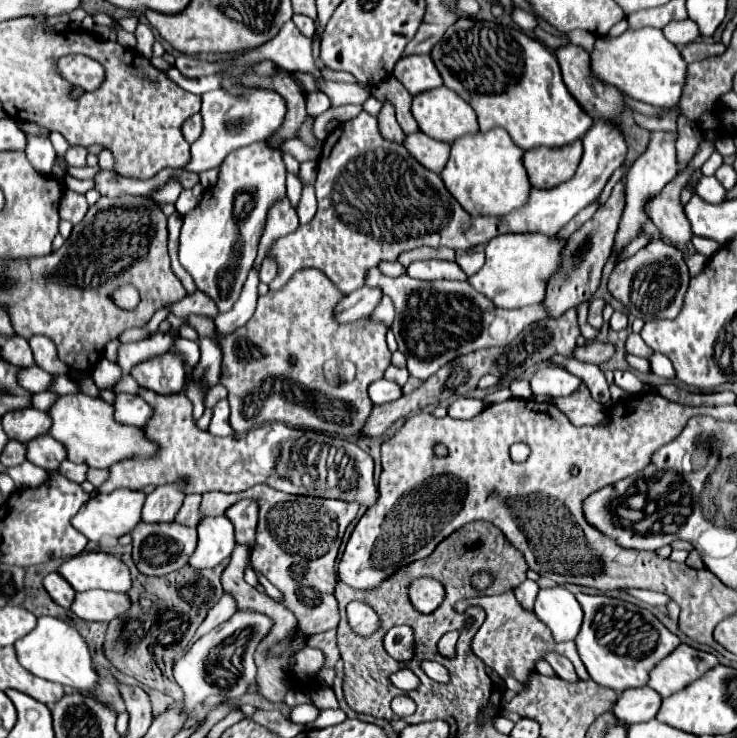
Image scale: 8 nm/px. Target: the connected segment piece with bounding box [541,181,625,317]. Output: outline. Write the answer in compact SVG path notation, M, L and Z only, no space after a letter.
M619 181L613 187L611 197L607 199L607 203L601 205L597 209L597 213L567 239L567 243L561 251L559 269L545 281L545 299L541 301L541 307L547 309L549 317L559 317L567 309L571 309L571 307L579 305L581 301L587 301L587 299L593 297L593 293L599 287L603 265L607 263L607 259L611 255L613 235L617 231L623 209L625 209L625 189L623 189L623 181Z

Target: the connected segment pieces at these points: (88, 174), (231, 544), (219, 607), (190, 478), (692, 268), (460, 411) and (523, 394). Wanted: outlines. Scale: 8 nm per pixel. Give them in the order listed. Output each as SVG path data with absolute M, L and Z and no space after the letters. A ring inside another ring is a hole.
M71 167L69 173L77 179L93 179L99 173L99 167Z
M203 517L197 527L199 545L191 555L189 565L195 569L213 569L221 561L229 559L235 549L235 529L231 521L221 517Z
M225 593L225 595L219 599L219 603L217 603L217 605L209 611L209 615L205 617L205 621L203 621L203 625L199 627L195 639L199 639L201 635L205 635L211 627L217 627L219 623L227 621L235 611L237 611L237 603L235 603L235 599L231 597L231 593Z
M139 387L137 395L149 401L155 409L155 417L143 431L159 443L161 453L159 457L153 457L153 461L123 461L113 465L109 469L109 479L97 487L99 493L111 493L119 487L143 489L147 485L167 485L187 477L187 493L239 493L251 485L265 483L283 493L339 499L359 503L367 509L379 499L379 487L373 479L373 459L355 443L341 443L339 439L305 429L291 429L279 423L251 429L245 437L215 437L197 427L197 421L193 419L193 403L185 395L159 395L145 387ZM321 469L325 473L320 473Z
M699 253L687 255L687 257L685 257L685 263L687 263L687 267L689 267L689 275L695 277L695 275L699 275L699 273L703 271L703 267L705 267L705 263L707 263L707 257L703 257L703 255L699 255Z
M459 397L449 405L449 415L455 419L471 419L479 415L485 409L485 403L481 399L469 399L469 397Z
M513 381L513 383L511 383L511 393L513 393L513 397L525 399L525 401L533 397L533 391L531 391L529 381Z

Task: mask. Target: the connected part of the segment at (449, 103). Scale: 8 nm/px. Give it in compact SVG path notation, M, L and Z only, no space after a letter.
M447 87L419 93L413 99L413 117L423 133L447 143L479 131L473 107Z

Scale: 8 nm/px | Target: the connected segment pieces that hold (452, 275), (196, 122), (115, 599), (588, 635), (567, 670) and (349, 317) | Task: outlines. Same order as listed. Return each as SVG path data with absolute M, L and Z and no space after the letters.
M427 259L427 261L413 261L407 267L409 277L417 279L459 279L465 281L467 275L461 271L461 267L455 261L443 261L443 259Z
M195 113L193 117L189 117L189 119L183 123L183 135L185 135L185 139L187 139L189 143L193 143L193 141L197 141L199 133L201 133L201 115Z
M87 591L77 593L71 605L71 611L85 621L111 621L119 615L125 615L131 609L131 599L127 593L115 591Z
M577 593L577 599L585 611L579 637L575 639L581 661L593 681L617 693L631 687L645 687L651 669L681 643L653 613L633 603L585 593Z
M547 653L547 657L545 657L545 659L547 659L547 663L555 669L557 677L561 677L561 679L565 679L565 681L569 681L569 683L579 681L579 677L577 677L577 673L575 673L573 663L571 663L567 657L557 655L557 653Z
M363 285L361 289L349 293L337 309L337 317L339 321L355 321L363 315L371 315L375 311L375 307L379 305L383 297L383 291L379 287L369 287Z

